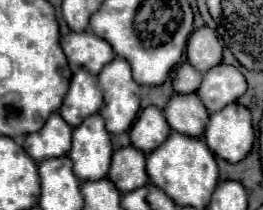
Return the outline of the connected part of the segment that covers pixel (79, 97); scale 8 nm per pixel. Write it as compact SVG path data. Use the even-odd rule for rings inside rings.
M78 70L72 80L68 94L64 96L60 116L70 124L78 126L88 114L96 114L102 106L102 90L98 88L96 76L88 70Z

